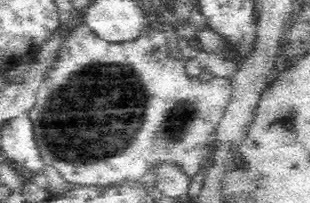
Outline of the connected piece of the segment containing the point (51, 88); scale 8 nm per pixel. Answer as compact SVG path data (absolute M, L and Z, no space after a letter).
M82 23L74 27L62 43L55 65L38 88L36 103L30 110L29 117L34 126L37 148L40 150L44 163L54 166L63 179L74 186L112 185L112 183L124 181L138 181L152 168L155 169L160 163L166 163L166 161L181 164L183 170L192 178L199 171L207 171L210 168L207 164L209 160L212 161L210 149L214 147L213 143L218 141L216 130L224 115L225 107L230 101L231 93L232 80L229 78L213 77L208 81L200 81L199 77L190 78L187 74L187 65L168 54L168 48L164 46L164 37L160 30L143 31L134 41L110 43L100 39L85 23Z

